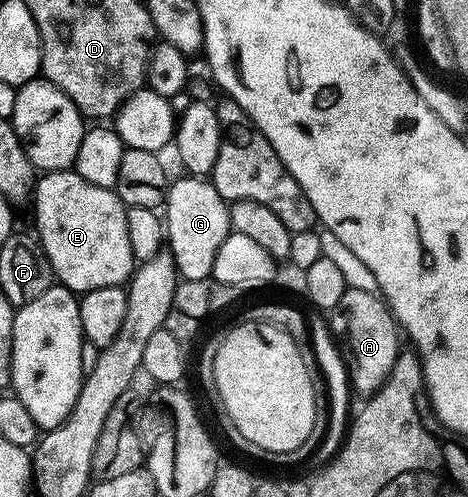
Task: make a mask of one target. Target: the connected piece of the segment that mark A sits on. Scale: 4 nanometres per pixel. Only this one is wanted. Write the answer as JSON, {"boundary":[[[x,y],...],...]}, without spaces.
{"boundary":[[[348,288],[345,295],[341,295],[341,303],[337,303],[337,307],[330,310],[329,326],[331,336],[346,365],[350,388],[356,394],[357,392],[363,393],[362,395],[375,393],[391,376],[393,363],[401,352],[399,346],[401,330],[395,314],[388,309],[387,302],[379,293]]]}

